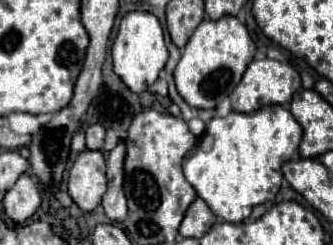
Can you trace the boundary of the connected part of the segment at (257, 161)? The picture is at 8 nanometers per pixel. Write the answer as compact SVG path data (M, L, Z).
M268 105L254 113L238 113L232 111L228 117L214 117L206 125L206 133L200 137L198 145L184 157L184 177L196 189L198 197L210 205L210 211L230 223L242 223L250 217L252 207L274 201L276 193L282 185L282 159L290 159L292 153L298 149L302 139L302 127L294 121L292 113L286 111L282 105Z

